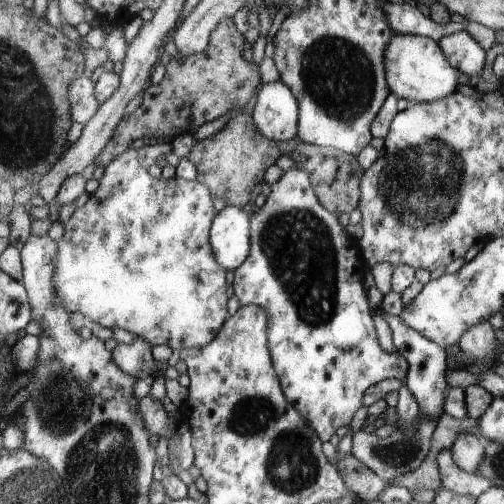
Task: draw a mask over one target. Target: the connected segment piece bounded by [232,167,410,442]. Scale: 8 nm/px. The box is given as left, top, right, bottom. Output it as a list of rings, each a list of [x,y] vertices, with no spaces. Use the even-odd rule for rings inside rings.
[[[292,167],[284,171],[283,175],[271,184],[270,194],[266,197],[265,203],[252,216],[251,223],[251,250],[249,257],[238,269],[234,270],[234,281],[232,288],[234,296],[240,306],[254,305],[265,310],[270,316],[270,326],[267,332],[268,350],[273,362],[273,367],[280,381],[282,392],[286,400],[309,422],[323,442],[329,441],[330,437],[340,428],[340,426],[349,426],[354,413],[362,404],[363,392],[370,386],[378,384],[384,379],[405,380],[407,370],[410,368],[406,359],[398,353],[389,353],[385,351],[379,342],[379,335],[374,329],[374,320],[372,319],[371,305],[366,294],[363,276],[369,272],[369,268],[360,252],[357,240],[346,234],[346,230],[338,224],[336,214],[330,214],[318,199],[316,188],[313,186],[308,173]]]

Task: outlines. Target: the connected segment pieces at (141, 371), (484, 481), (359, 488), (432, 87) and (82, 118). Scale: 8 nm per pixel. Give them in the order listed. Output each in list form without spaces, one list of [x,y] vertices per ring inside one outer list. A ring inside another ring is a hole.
[[[138,337],[131,344],[118,343],[111,351],[115,363],[131,374],[136,380],[142,380],[148,375],[154,375],[158,369],[152,357],[151,344]],[[152,372],[153,373],[150,373]]]
[[[449,449],[441,450],[437,454],[436,460],[441,482],[440,487],[457,495],[472,495],[476,499],[493,485],[493,482],[490,482],[490,479],[486,477],[479,478],[474,473],[462,470],[454,462]]]
[[[337,452],[336,458],[343,481],[358,499],[362,501],[376,500],[388,486],[387,481],[382,480],[375,472],[366,468],[366,465],[354,455],[343,456]]]
[[[395,33],[386,48],[387,82],[391,94],[395,94],[399,99],[406,98],[408,102],[410,100],[417,103],[439,101],[456,92],[456,84],[458,84],[456,69],[433,38]]]
[[[92,70],[75,78],[68,86],[71,99],[72,118],[85,125],[100,108],[101,102],[95,95],[95,82],[90,79]]]

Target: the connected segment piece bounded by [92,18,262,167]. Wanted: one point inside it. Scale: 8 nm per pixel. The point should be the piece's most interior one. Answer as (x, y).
(198, 88)

